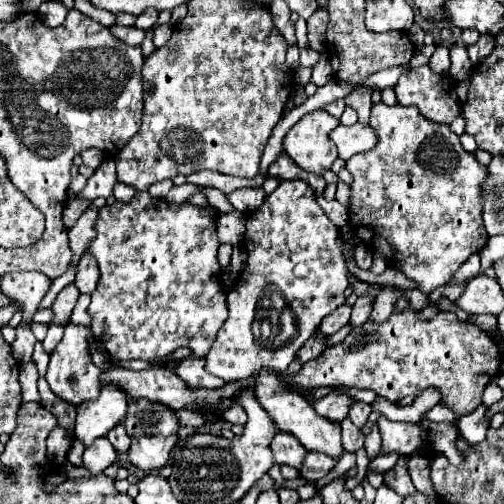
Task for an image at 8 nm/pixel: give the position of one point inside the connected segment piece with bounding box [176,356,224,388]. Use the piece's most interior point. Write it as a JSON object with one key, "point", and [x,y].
{"point":[191,370]}

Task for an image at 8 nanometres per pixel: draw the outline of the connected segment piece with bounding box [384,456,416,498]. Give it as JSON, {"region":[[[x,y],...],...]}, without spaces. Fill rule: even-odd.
{"region":[[[400,456],[398,464],[384,474],[386,484],[388,484],[396,494],[400,494],[402,498],[416,494],[416,488],[414,488],[412,480],[410,480],[410,474],[408,474],[408,470],[406,470],[406,464],[408,464],[408,456]]]}

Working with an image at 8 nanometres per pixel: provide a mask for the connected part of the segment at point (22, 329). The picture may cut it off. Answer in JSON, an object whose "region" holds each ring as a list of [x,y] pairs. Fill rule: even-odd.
{"region":[[[22,324],[16,328],[16,332],[18,332],[18,338],[16,338],[16,342],[12,344],[12,354],[14,354],[14,358],[16,358],[18,362],[26,364],[26,362],[32,360],[32,352],[34,352],[36,338],[34,338],[34,334],[30,332],[30,328],[28,328],[28,326],[22,326]]]}

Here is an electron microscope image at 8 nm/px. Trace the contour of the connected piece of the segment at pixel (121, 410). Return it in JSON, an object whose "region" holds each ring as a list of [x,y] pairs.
{"region":[[[102,388],[96,402],[84,402],[76,410],[74,438],[86,448],[100,436],[106,436],[126,414],[128,398],[118,388]]]}

